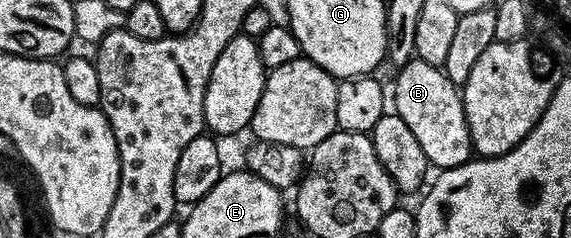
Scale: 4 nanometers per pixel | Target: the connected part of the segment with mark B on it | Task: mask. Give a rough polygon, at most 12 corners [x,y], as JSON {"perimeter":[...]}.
{"perimeter":[[417,58],[397,69],[392,108],[427,165],[471,159],[459,85]]}

